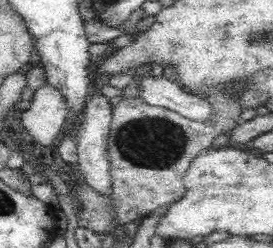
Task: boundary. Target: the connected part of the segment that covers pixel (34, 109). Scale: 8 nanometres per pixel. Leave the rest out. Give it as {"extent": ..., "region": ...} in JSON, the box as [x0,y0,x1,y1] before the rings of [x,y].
{"extent":[19,85,65,146],"region":[[[47,85],[34,90],[29,108],[21,112],[19,124],[39,146],[52,146],[61,134],[65,107],[61,95]]]}

